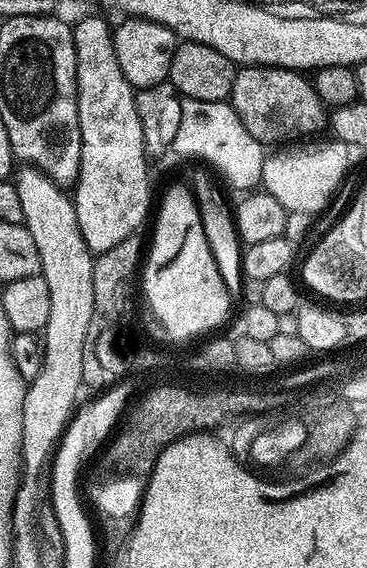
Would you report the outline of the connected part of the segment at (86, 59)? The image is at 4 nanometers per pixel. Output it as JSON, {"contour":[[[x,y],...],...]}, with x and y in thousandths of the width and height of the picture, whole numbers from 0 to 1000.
{"contour":[[[226,30],[215,39],[202,39],[199,76],[210,104],[204,144],[221,224],[221,294],[215,312],[199,322],[199,352],[221,414],[259,449],[297,442],[297,435],[319,435],[319,428],[330,428],[330,421],[341,421],[354,410],[379,410],[401,373],[406,382],[417,368],[411,305],[401,299],[406,271],[384,231],[384,210],[373,210],[371,158],[357,155],[351,139],[341,139],[330,111],[319,111],[319,90],[308,83],[311,67],[305,39],[292,39],[281,30]]]}

